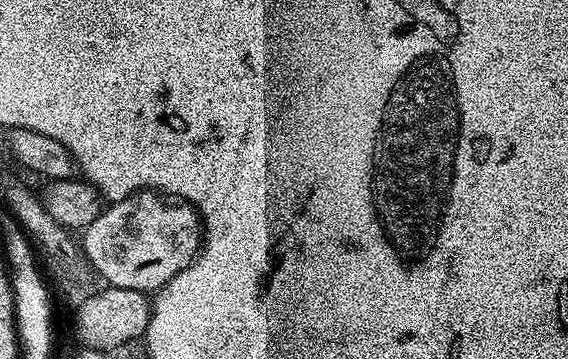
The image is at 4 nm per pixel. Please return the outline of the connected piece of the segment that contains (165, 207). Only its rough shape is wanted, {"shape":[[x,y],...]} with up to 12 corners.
{"shape":[[151,189],[83,230],[106,286],[156,294],[203,248],[201,216]]}

